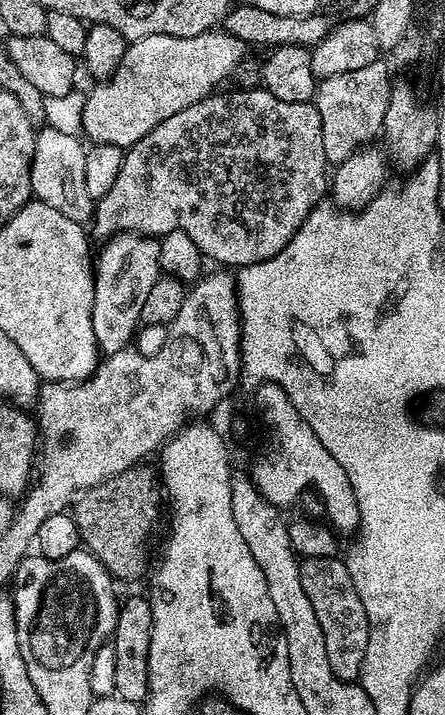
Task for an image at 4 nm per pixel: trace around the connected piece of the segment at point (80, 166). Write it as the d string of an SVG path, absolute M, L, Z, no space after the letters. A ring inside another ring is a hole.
M44 126L36 132L34 154L32 155L32 169L30 182L32 195L42 201L58 214L66 214L74 222L87 225L91 221L94 202L90 194L86 194L86 158L87 151L80 149L81 137L62 134L61 131Z

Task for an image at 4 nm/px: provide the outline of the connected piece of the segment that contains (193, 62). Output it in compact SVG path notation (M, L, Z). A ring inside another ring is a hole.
M223 30L203 32L194 38L150 34L150 38L131 41L126 54L122 54L122 62L118 62L118 70L114 70L109 80L99 81L92 93L87 93L81 120L83 135L88 135L92 144L113 144L125 150L131 148L134 142L146 138L158 122L166 122L166 118L178 114L178 110L186 110L186 106L194 106L194 102L213 95L214 90L221 87L219 84L243 62L244 52L244 43Z

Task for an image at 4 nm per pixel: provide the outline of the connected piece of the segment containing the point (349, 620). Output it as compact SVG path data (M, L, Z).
M338 556L305 557L300 563L299 576L322 629L331 670L340 680L357 681L369 641L369 619L347 563Z

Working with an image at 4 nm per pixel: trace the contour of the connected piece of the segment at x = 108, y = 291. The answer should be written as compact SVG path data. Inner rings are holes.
M121 234L111 237L104 249L99 249L94 264L96 285L94 286L94 338L101 353L111 354L129 347L136 327L141 327L142 306L150 290L159 282L160 240L139 234Z

